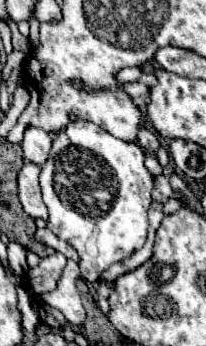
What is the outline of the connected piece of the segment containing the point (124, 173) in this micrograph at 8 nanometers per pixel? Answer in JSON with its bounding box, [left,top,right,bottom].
[40,118,154,282]

